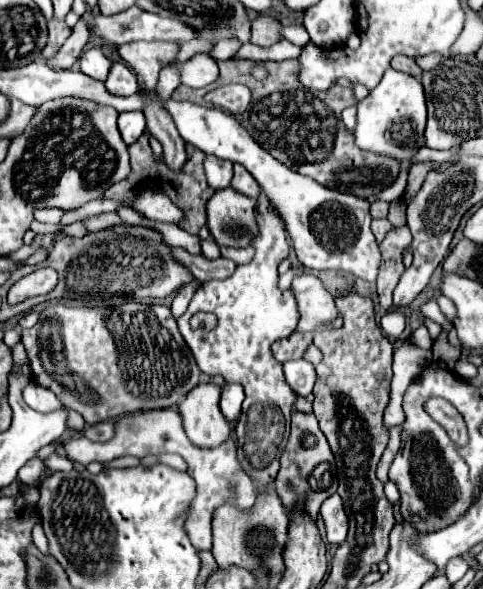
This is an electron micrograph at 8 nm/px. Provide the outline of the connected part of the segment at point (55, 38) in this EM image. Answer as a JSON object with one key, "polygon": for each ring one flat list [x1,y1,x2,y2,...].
{"polygon":[[51,19,49,21,49,41,43,49,43,57,47,59,49,55,53,55,65,43,69,35,71,35,71,27,65,23,65,19]]}

